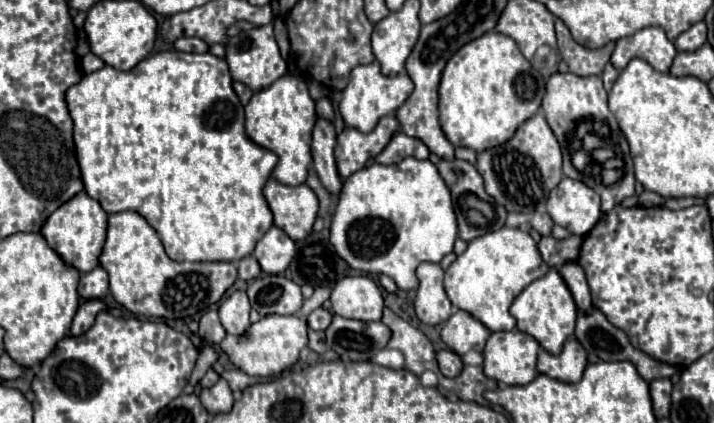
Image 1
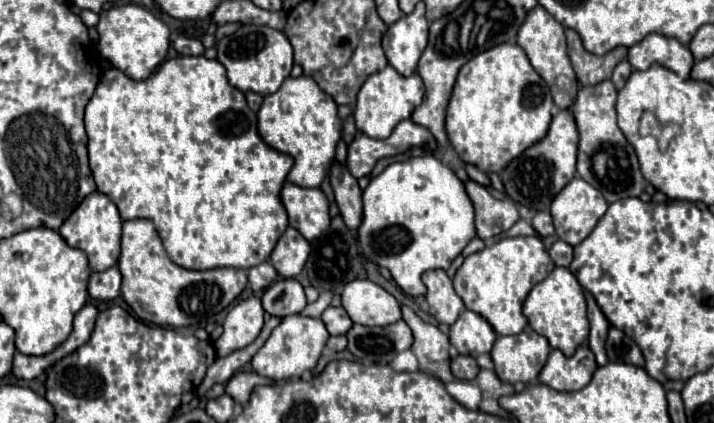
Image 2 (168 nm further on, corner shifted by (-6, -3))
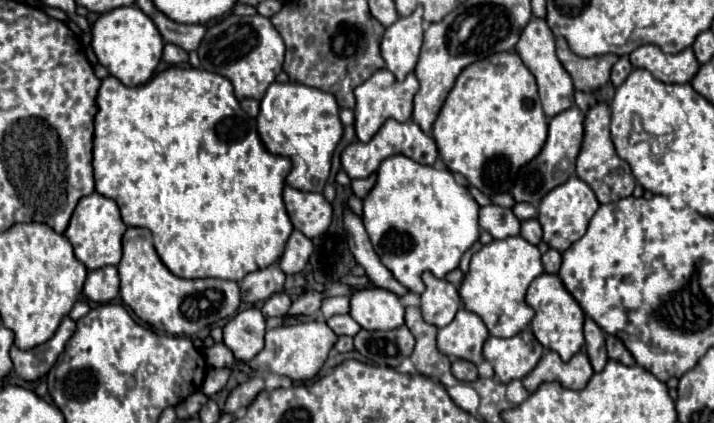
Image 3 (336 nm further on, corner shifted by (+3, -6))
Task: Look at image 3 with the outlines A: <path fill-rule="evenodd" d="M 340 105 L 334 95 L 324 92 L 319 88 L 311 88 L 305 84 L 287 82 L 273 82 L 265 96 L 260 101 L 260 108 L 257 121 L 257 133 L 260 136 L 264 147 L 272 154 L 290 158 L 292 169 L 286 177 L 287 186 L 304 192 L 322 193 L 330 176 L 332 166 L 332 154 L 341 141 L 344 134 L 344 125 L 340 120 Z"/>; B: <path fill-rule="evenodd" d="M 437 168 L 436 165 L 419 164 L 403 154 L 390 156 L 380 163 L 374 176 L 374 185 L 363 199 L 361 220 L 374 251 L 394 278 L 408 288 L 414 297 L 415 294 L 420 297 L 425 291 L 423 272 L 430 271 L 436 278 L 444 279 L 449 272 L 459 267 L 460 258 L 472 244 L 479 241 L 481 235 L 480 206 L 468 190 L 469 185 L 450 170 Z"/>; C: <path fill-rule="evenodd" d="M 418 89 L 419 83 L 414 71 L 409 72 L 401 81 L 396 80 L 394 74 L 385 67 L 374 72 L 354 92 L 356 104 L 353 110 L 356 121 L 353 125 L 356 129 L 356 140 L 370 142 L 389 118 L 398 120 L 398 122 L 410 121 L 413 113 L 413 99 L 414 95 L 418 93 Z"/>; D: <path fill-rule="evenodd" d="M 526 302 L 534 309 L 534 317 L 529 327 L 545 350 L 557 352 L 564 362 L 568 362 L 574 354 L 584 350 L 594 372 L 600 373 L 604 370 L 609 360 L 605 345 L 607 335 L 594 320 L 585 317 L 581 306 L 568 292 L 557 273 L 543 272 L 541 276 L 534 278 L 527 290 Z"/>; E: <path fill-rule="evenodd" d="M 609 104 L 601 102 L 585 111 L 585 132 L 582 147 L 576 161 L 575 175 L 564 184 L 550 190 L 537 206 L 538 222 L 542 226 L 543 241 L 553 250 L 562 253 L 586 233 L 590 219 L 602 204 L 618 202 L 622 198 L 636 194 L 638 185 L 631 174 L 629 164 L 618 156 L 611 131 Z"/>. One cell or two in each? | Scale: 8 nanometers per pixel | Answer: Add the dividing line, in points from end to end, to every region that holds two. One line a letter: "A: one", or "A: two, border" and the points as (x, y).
A: one
B: one
C: one
D: two, border (585, 317), (582, 324), (584, 349)
E: two, border (574, 175), (577, 175), (592, 190), (600, 205)

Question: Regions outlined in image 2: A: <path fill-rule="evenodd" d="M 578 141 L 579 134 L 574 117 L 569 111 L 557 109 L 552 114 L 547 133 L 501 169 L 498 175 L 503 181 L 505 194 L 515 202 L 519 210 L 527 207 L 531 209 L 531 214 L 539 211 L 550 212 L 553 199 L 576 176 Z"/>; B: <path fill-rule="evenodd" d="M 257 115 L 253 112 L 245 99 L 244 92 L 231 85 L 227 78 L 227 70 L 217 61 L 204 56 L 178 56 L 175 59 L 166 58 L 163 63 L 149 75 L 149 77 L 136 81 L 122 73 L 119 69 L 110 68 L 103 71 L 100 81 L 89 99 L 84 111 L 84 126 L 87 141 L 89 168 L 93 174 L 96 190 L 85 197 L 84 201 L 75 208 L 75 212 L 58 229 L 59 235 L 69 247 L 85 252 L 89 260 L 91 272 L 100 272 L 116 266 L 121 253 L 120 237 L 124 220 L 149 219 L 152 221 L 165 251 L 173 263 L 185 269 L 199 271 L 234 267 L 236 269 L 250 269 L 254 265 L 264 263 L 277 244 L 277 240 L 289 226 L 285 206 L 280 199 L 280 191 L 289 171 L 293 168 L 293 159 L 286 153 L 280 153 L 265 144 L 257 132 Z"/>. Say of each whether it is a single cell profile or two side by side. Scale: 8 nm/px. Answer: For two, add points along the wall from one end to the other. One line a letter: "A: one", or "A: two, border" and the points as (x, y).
A: one
B: two, border (95, 190), (104, 194), (114, 204), (119, 216), (123, 220)

